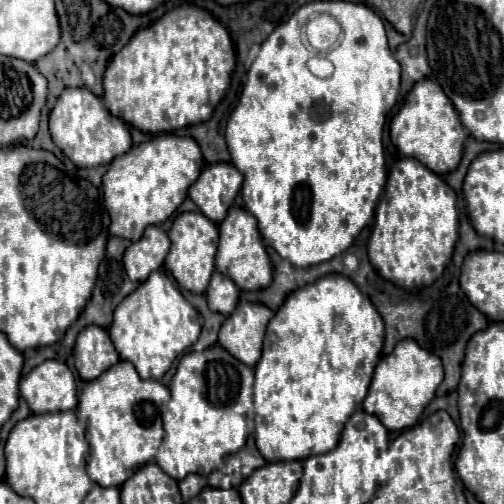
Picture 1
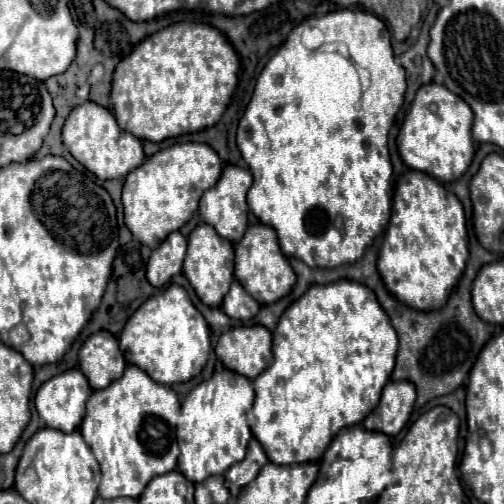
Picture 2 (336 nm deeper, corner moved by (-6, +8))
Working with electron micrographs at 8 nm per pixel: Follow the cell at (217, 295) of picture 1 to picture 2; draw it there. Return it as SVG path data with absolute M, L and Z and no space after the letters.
M233 280L227 296L223 298L221 308L223 308L223 312L225 312L229 318L249 320L249 318L253 318L253 316L259 312L261 306L259 306L257 300L253 300L253 298L245 292L245 288L243 288L237 280Z

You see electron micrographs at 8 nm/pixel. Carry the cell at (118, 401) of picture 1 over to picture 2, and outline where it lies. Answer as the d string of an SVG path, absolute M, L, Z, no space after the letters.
M127 366L119 380L113 380L107 388L91 394L79 432L101 466L101 498L139 498L153 476L175 470L179 448L175 420L171 418L177 414L177 394L169 386L151 380L137 366Z

